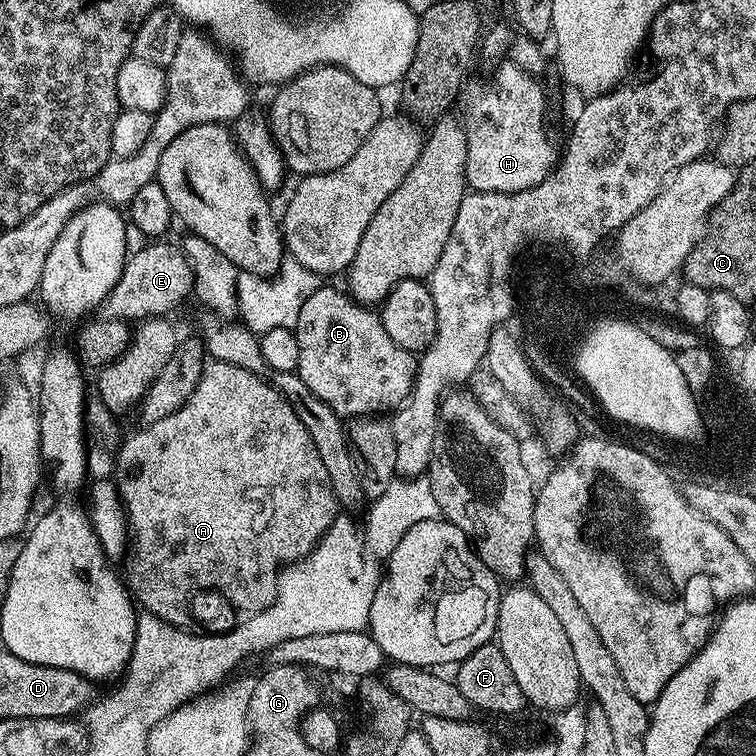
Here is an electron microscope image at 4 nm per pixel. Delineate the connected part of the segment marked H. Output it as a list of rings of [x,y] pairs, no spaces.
[[[504,62],[496,72],[496,88],[488,88],[481,96],[476,96],[472,100],[472,105],[468,108],[468,120],[463,121],[463,126],[468,131],[468,161],[466,162],[466,184],[473,192],[521,192],[527,188],[540,184],[552,171],[558,160],[558,152],[552,149],[552,140],[548,137],[548,128],[544,125],[544,88],[539,79],[524,72],[518,66]]]

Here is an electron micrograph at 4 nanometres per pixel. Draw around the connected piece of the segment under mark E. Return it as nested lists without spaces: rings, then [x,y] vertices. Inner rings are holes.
[[[148,242],[142,250],[131,253],[124,262],[124,269],[110,294],[104,299],[102,312],[107,319],[124,320],[127,322],[140,322],[145,318],[164,318],[172,312],[193,291],[192,267],[186,262],[183,251],[168,242]]]

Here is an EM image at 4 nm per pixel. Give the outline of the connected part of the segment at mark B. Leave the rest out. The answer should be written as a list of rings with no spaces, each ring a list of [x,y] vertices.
[[[316,288],[298,313],[294,331],[298,338],[296,372],[340,417],[388,414],[407,400],[416,381],[417,357],[398,346],[386,334],[379,315],[357,304],[347,291]]]

